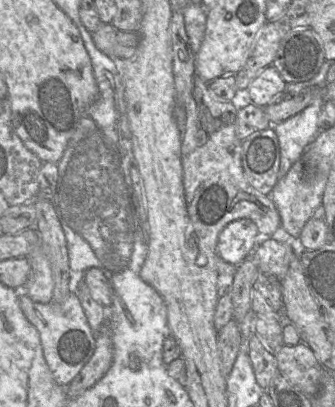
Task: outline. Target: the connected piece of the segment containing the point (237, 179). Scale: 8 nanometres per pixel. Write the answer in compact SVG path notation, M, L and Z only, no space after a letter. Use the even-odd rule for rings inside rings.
M197 75L190 84L190 94L184 104L186 111L186 126L182 138L181 159L183 168L183 185L187 208L188 225L185 229L185 239L196 240L197 247L208 259L214 259L218 274L234 273L236 266L223 261L216 254L218 236L221 230L230 222L248 218L252 220L258 232L271 237L281 227L280 215L269 195L256 191L246 180L241 162L242 140L236 135L236 118L238 110L232 101L219 100L211 93L208 83Z

